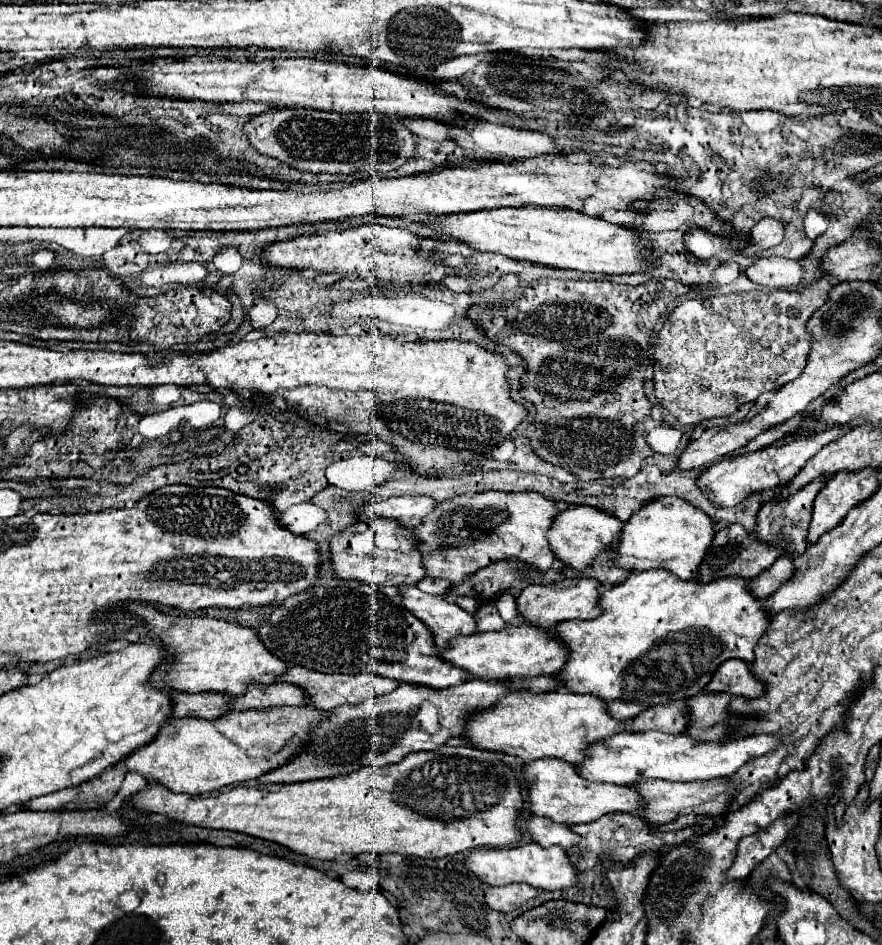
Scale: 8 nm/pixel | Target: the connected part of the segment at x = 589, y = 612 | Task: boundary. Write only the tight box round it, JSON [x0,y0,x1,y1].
[516,577,602,627]

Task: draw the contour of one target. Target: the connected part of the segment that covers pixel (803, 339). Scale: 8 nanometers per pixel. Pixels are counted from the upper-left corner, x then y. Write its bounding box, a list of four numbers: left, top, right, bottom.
[654,279,830,425]

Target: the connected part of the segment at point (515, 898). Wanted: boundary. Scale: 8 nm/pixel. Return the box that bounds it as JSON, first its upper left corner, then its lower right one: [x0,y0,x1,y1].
[484,883,538,911]

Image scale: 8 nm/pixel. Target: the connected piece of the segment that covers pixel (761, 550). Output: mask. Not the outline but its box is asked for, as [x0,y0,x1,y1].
[700,523,782,581]

